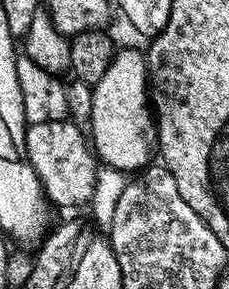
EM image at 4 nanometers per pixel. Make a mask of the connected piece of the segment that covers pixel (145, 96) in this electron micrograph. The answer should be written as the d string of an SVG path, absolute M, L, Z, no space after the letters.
M121 48L114 54L111 66L91 93L91 133L93 153L104 165L115 169L139 171L152 160L157 145L157 126L149 104L147 58L135 49Z

